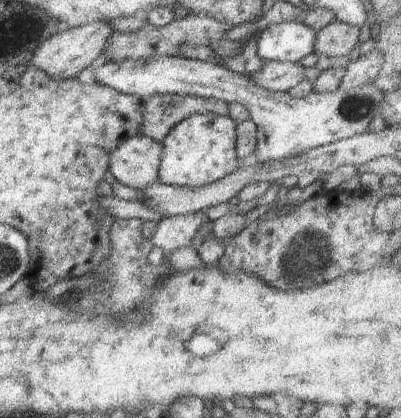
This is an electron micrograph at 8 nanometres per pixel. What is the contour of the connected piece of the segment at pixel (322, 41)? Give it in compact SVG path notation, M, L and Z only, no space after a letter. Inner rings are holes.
M334 20L317 31L314 53L330 57L348 55L354 48L359 47L364 39L360 36L360 28Z

